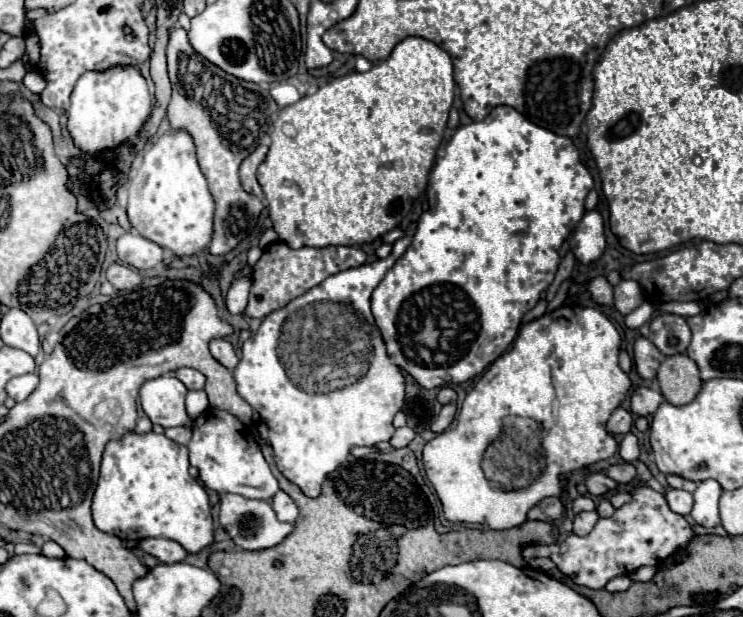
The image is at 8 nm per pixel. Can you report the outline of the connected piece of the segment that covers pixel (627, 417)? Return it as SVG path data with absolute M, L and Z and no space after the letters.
M616 408L614 414L608 420L608 430L612 434L626 434L626 432L630 432L632 422L634 420L632 420L632 414L630 412L626 412L624 408Z

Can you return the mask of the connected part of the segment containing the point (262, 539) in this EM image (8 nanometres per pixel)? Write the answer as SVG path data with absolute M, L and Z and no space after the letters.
M224 494L220 498L220 524L234 540L234 544L242 550L266 550L266 548L278 546L294 530L294 524L286 524L278 520L270 502L248 500L238 494Z

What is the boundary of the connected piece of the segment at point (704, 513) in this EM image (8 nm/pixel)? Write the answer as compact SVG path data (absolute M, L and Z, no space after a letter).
M704 480L698 484L694 496L694 508L690 516L696 524L704 528L714 528L720 524L720 510L718 500L722 496L722 486L716 480Z

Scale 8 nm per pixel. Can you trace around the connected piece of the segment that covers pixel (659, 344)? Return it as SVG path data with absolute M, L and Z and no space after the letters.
M660 314L650 322L652 342L664 356L686 354L690 344L690 328L682 316Z

